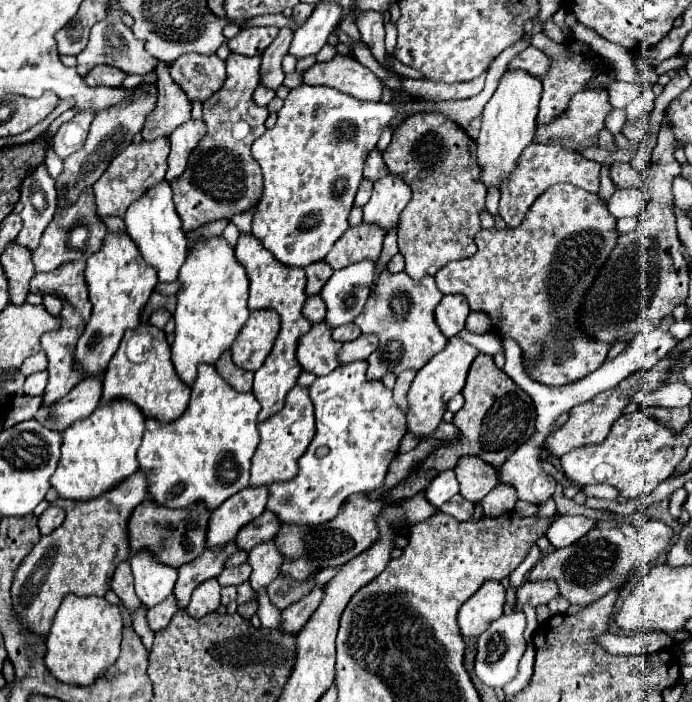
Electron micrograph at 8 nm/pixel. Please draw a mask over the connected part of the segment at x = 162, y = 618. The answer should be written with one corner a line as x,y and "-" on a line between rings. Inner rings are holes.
173,596
167,598
167,600
163,600
159,606
149,608
149,610
147,610
147,622
149,622
149,628
151,628
153,632
163,630
175,612
177,612
177,606
175,606

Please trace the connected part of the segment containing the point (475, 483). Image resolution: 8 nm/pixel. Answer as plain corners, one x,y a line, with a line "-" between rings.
461,458
455,474
461,484
461,496
473,504
481,502
499,484
497,468
487,466
479,458

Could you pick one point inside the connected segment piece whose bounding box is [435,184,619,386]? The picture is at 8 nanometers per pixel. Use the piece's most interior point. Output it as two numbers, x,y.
530,281

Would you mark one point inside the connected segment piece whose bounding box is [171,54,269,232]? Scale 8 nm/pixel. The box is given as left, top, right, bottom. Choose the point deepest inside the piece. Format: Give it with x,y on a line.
222,179

